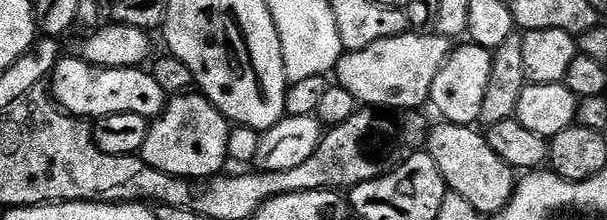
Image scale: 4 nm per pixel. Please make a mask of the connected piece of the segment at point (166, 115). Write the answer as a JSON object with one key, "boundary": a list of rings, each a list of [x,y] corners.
{"boundary":[[[190,90],[172,97],[160,116],[150,123],[147,142],[139,153],[142,160],[163,174],[186,180],[212,178],[222,171],[229,160],[230,122],[200,91]]]}

